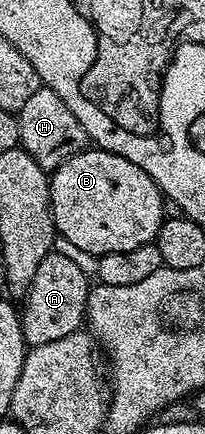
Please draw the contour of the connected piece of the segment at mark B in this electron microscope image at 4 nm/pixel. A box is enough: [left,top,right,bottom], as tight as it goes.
[50,149,164,256]

